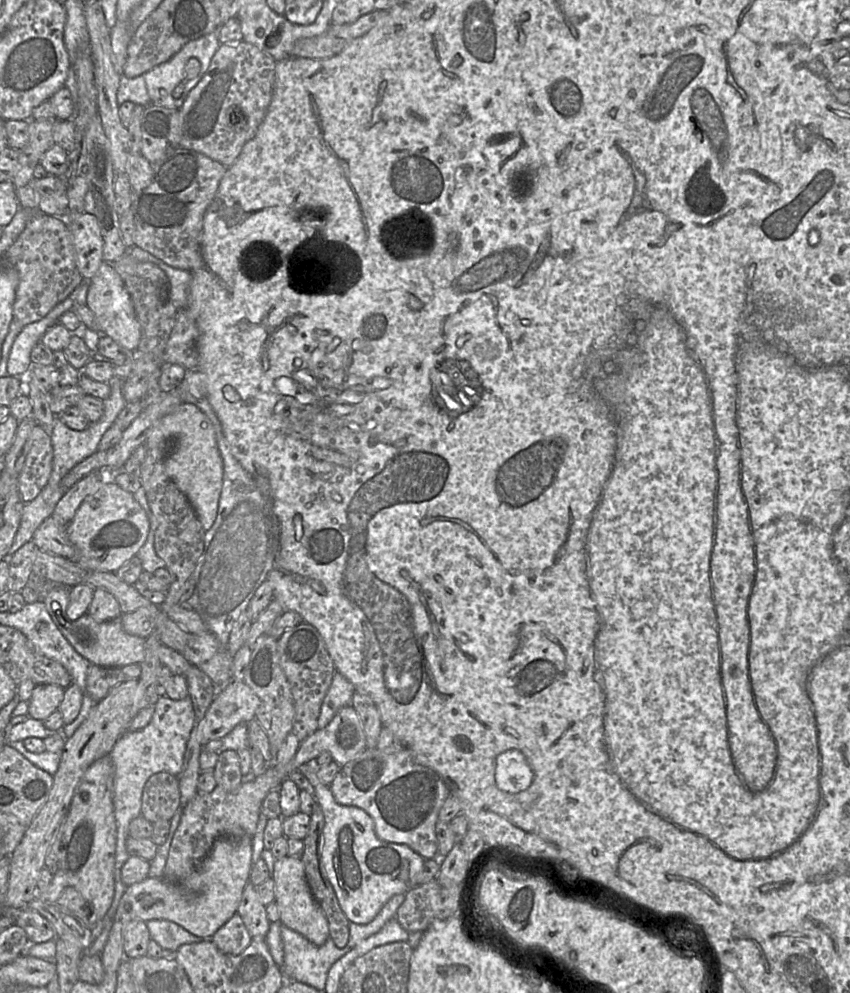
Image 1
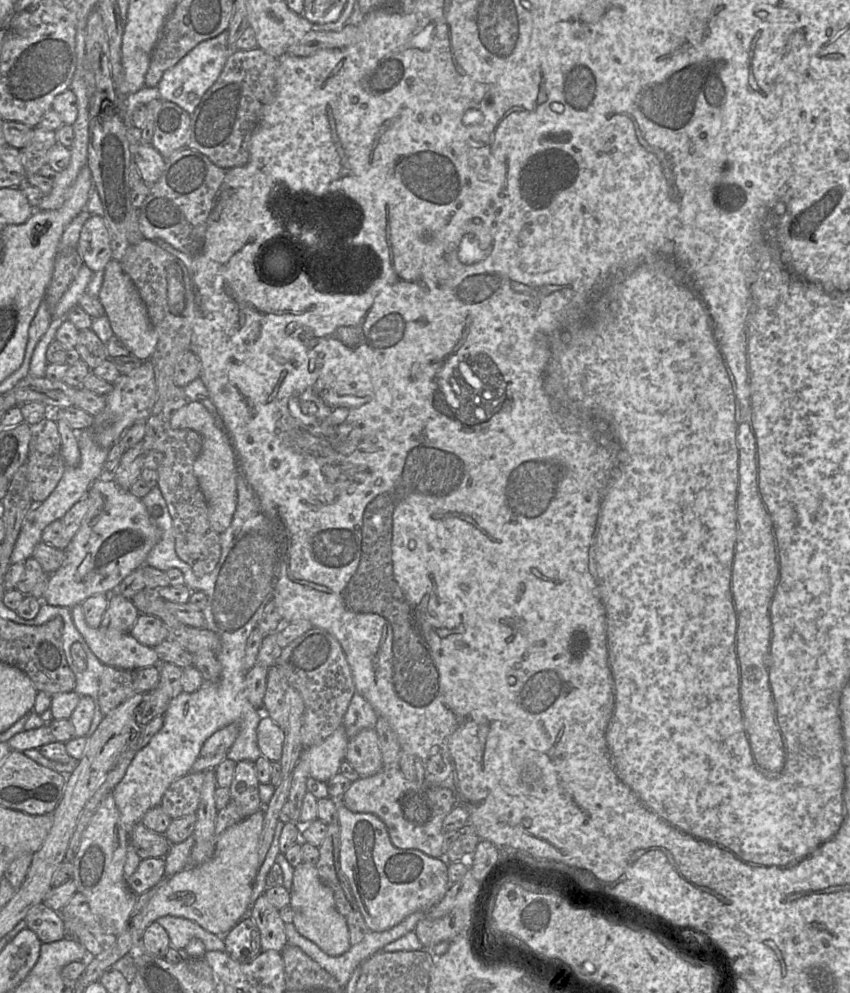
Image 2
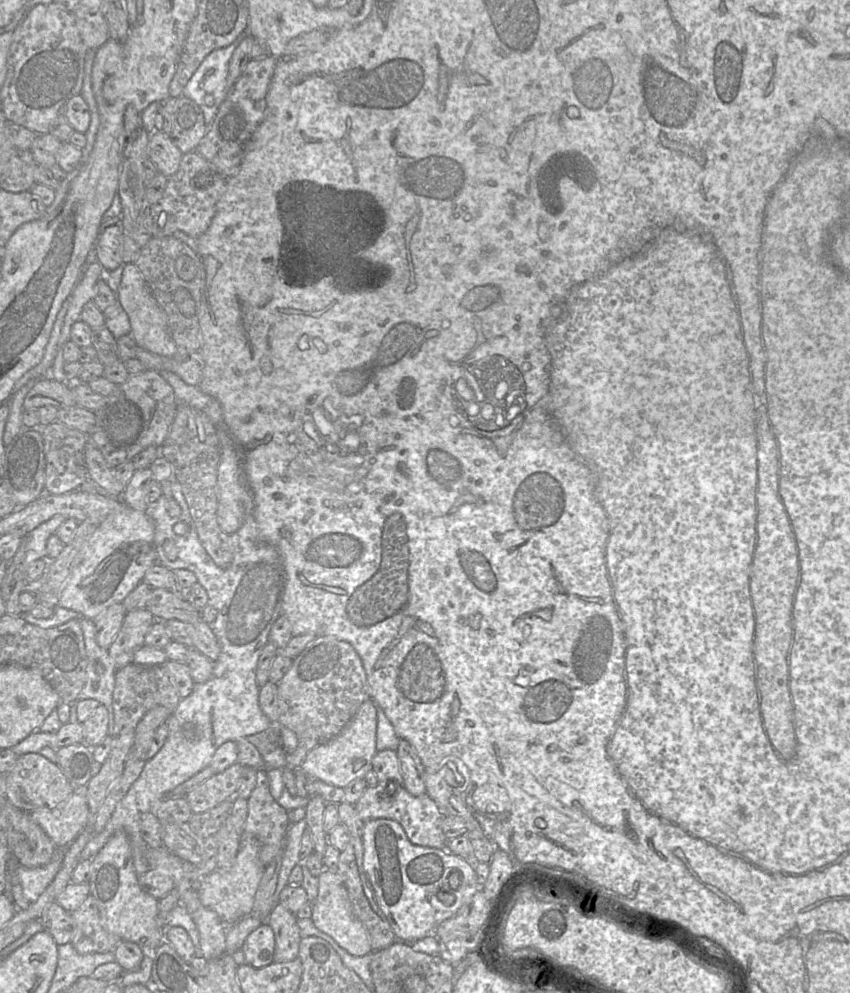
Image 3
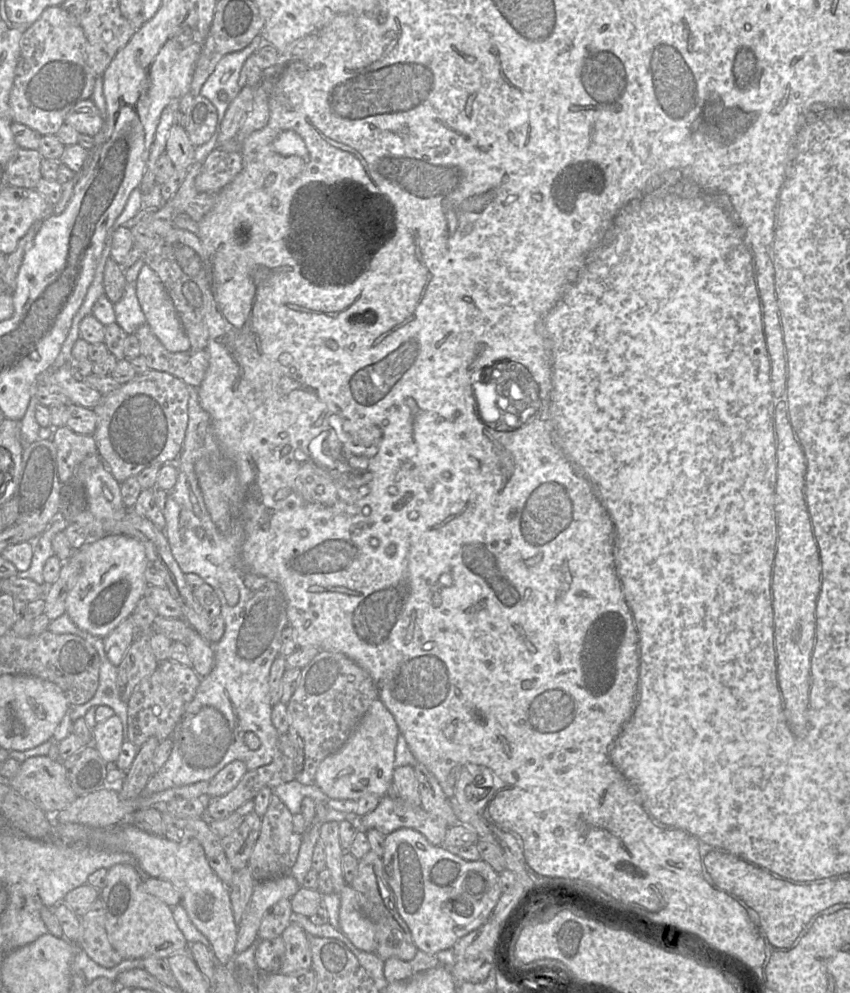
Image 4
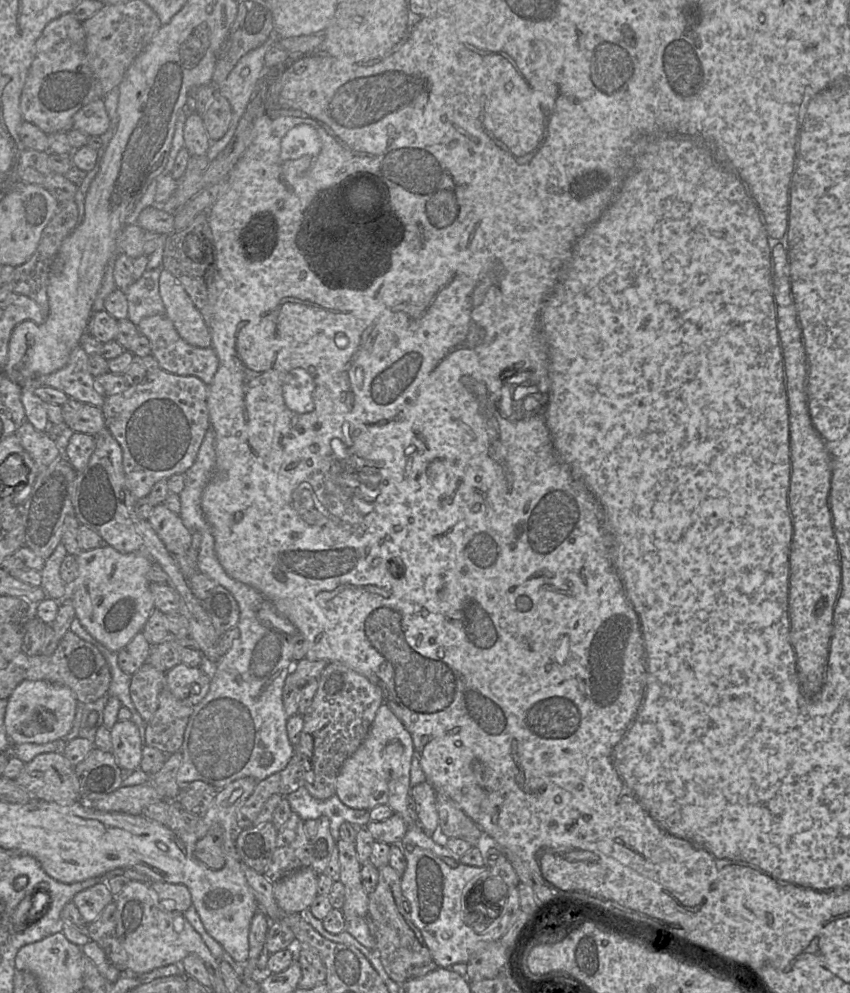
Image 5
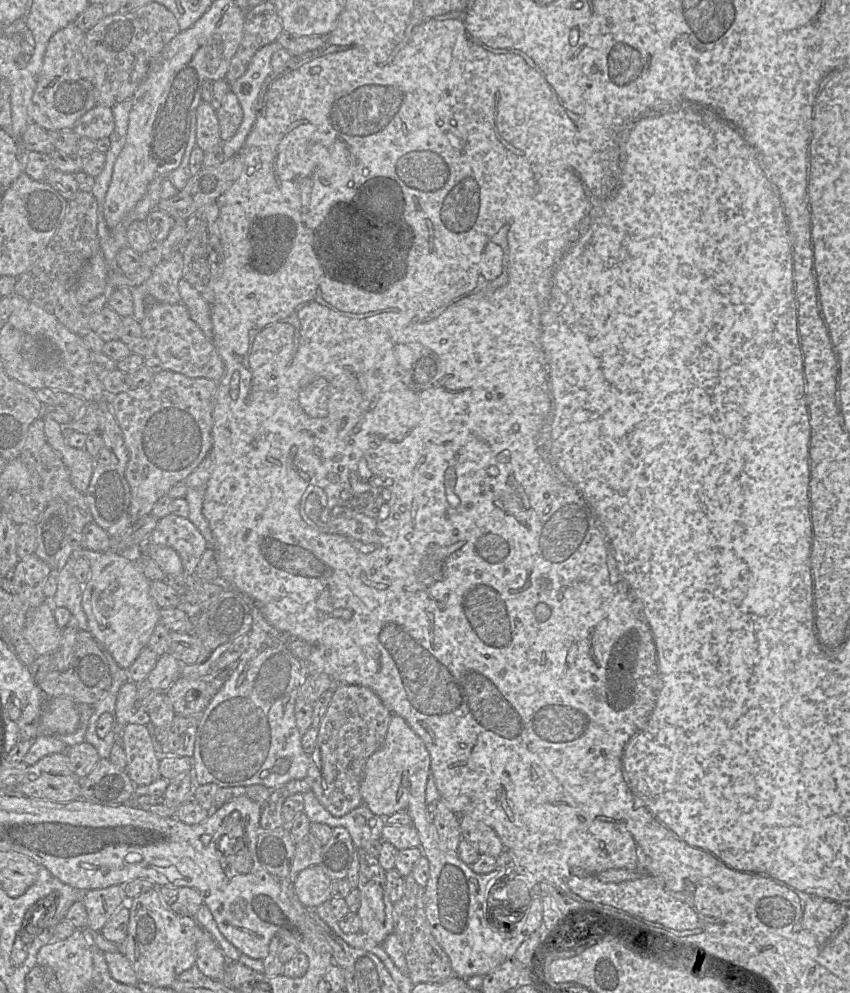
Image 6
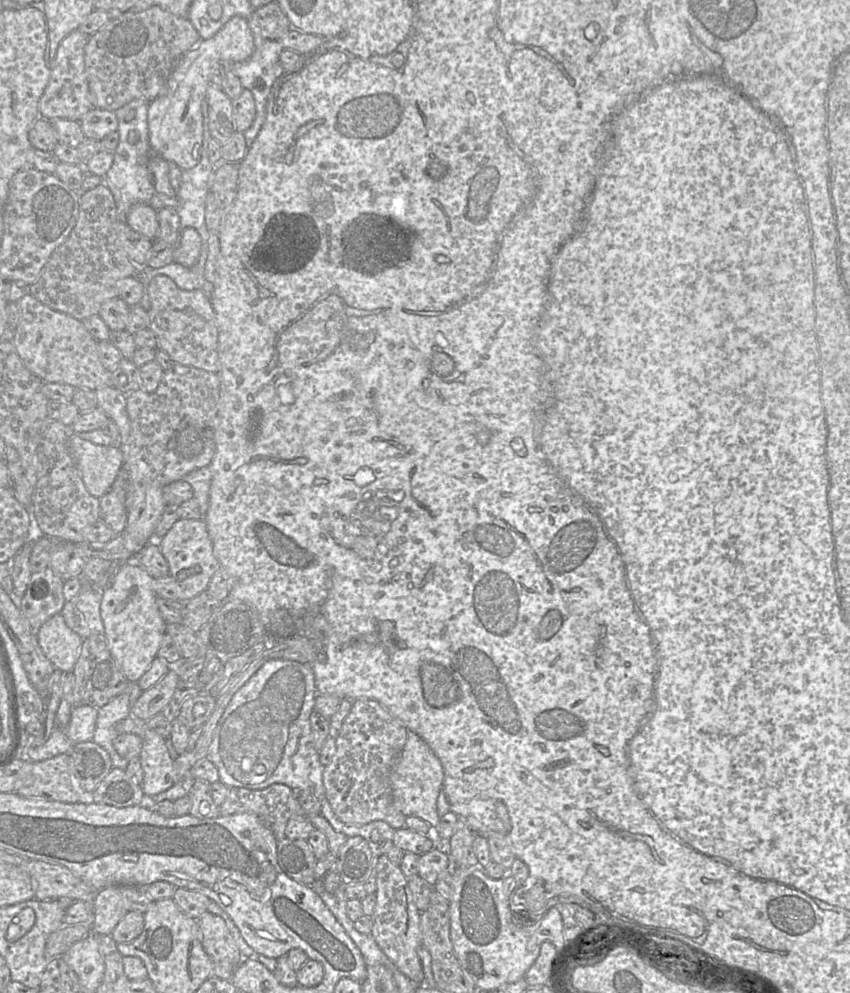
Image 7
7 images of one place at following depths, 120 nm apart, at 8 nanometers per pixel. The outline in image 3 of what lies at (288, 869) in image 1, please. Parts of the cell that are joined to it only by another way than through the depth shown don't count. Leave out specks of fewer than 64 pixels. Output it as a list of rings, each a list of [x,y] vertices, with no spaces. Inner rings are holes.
[[[329,869],[317,877],[318,894],[311,902],[314,925],[322,932],[331,936],[337,944],[354,956],[364,956],[373,952],[368,932],[363,924],[355,917],[348,897],[347,889],[341,878]]]

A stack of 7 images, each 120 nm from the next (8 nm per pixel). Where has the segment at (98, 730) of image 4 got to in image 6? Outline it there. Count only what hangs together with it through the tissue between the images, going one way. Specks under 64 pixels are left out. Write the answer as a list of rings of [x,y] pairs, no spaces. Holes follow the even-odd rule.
[[[127,722],[121,728],[118,742],[121,743],[126,754],[125,773],[136,785],[148,785],[161,778],[159,753],[155,751],[149,728],[146,725]]]

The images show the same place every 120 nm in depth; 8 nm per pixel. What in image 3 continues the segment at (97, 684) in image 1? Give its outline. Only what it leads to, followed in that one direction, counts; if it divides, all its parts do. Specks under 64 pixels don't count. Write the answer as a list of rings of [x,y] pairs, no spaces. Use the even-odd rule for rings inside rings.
[[[129,664],[115,672],[113,691],[113,722],[109,724],[110,736],[135,731],[139,721],[151,709],[164,706],[172,712],[176,709],[181,697],[171,682],[171,677],[163,665]]]

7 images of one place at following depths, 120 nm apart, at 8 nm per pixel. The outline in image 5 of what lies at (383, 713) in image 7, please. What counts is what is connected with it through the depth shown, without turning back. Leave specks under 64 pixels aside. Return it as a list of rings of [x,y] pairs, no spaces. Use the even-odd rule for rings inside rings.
[[[328,662],[317,680],[317,690],[307,711],[301,715],[303,728],[299,743],[294,746],[295,754],[300,757],[304,766],[304,788],[316,799],[326,800],[335,794],[339,770],[344,761],[360,746],[377,710],[383,704],[380,690],[365,676],[340,662]]]

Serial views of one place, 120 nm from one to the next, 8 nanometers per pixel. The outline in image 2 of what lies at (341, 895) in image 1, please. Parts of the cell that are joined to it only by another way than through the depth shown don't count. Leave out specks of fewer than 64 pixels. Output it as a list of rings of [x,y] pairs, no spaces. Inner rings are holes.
[[[341,725],[319,744],[305,748],[309,761],[309,775],[321,782],[327,782],[333,776],[340,772],[341,763],[345,760],[347,745],[352,738],[347,733],[347,727]],[[334,800],[340,828],[337,878],[346,898],[362,914],[373,931],[385,931],[415,912],[424,912],[439,902],[447,891],[448,864],[417,849],[395,847],[384,822],[374,814],[351,812]]]

